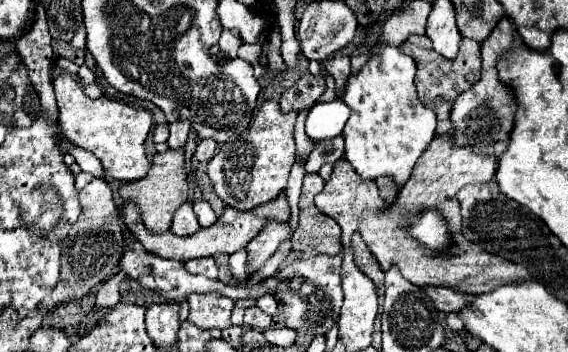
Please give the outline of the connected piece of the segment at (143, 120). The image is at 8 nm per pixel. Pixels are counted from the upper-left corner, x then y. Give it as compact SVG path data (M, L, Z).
M70 73L58 75L52 81L52 85L54 85L56 101L58 101L58 111L60 111L58 123L62 127L64 137L70 143L74 143L86 151L92 151L102 161L106 173L114 179L136 181L148 173L150 163L146 159L144 141L154 123L150 111L138 111L138 109L134 109L122 101L110 99L106 95L102 95L98 99L90 99L82 91L80 81L76 77L72 77Z

